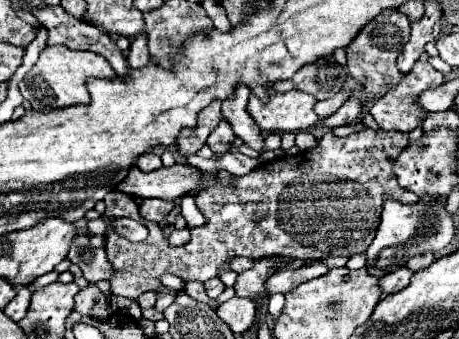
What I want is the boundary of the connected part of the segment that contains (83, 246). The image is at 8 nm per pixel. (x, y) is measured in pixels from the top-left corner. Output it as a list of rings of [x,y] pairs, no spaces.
[[[76,234],[74,236],[74,240],[70,244],[68,260],[72,264],[78,264],[84,272],[84,278],[92,284],[96,284],[98,280],[110,280],[110,276],[112,276],[112,266],[106,260],[104,248],[90,246],[88,234]]]

